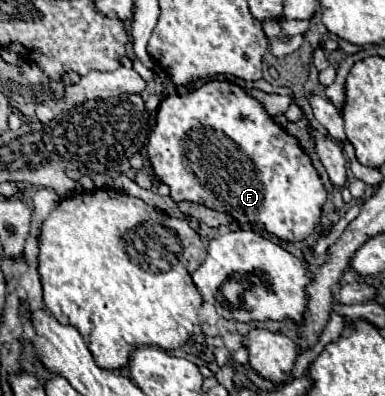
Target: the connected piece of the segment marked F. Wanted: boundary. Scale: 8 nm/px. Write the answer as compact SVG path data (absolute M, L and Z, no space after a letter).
M209 80L183 96L167 96L159 106L157 124L147 142L147 154L155 176L169 186L175 202L189 200L205 204L207 208L229 214L237 222L265 228L281 240L299 242L313 234L327 200L323 182L299 140L277 124L259 100L227 80Z

